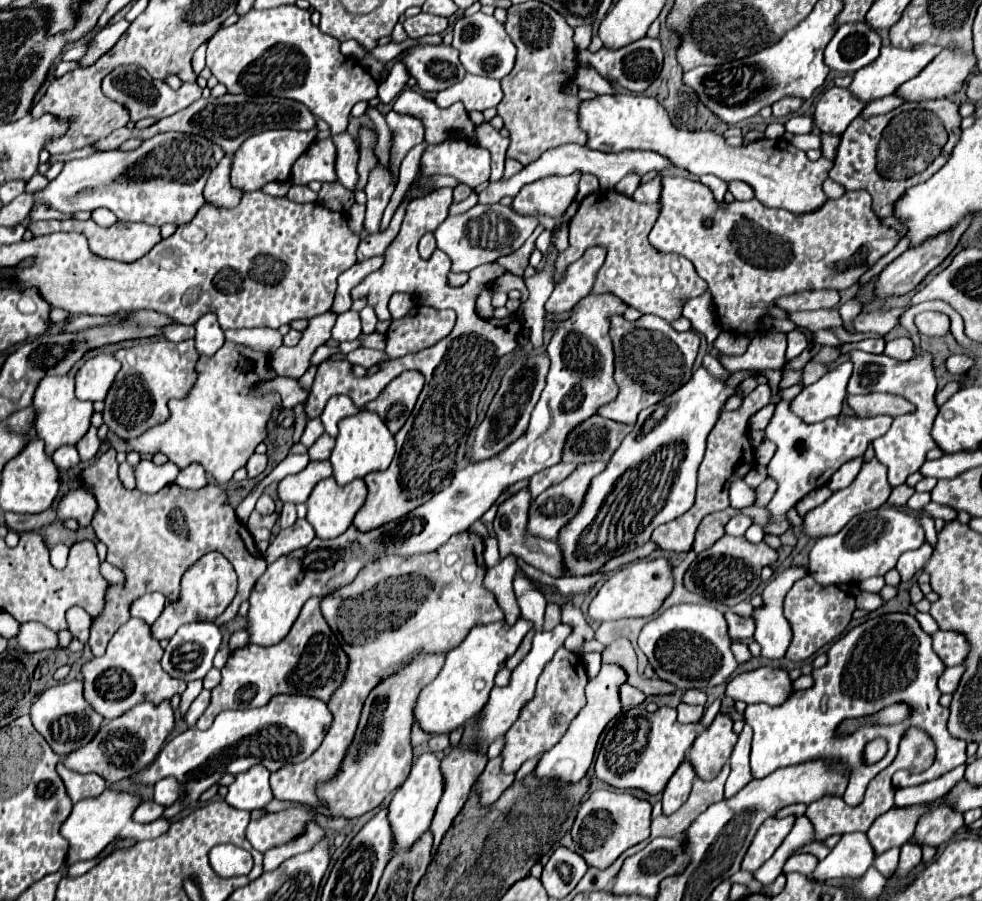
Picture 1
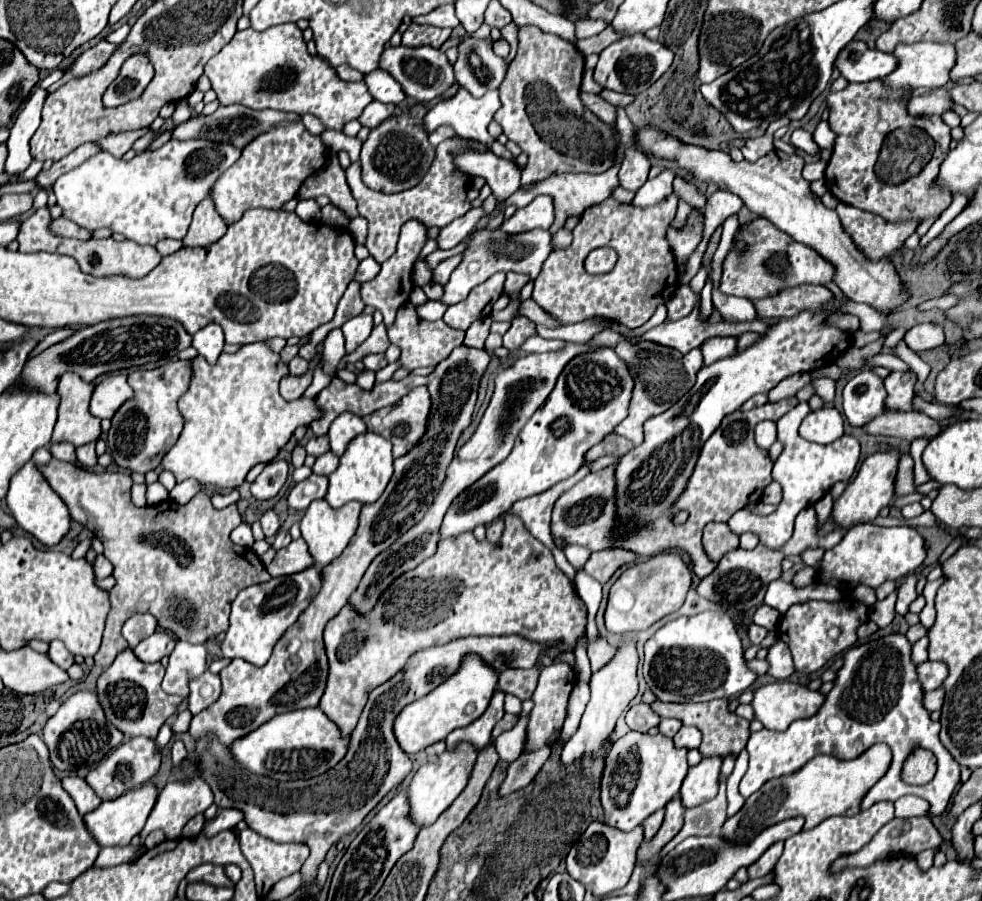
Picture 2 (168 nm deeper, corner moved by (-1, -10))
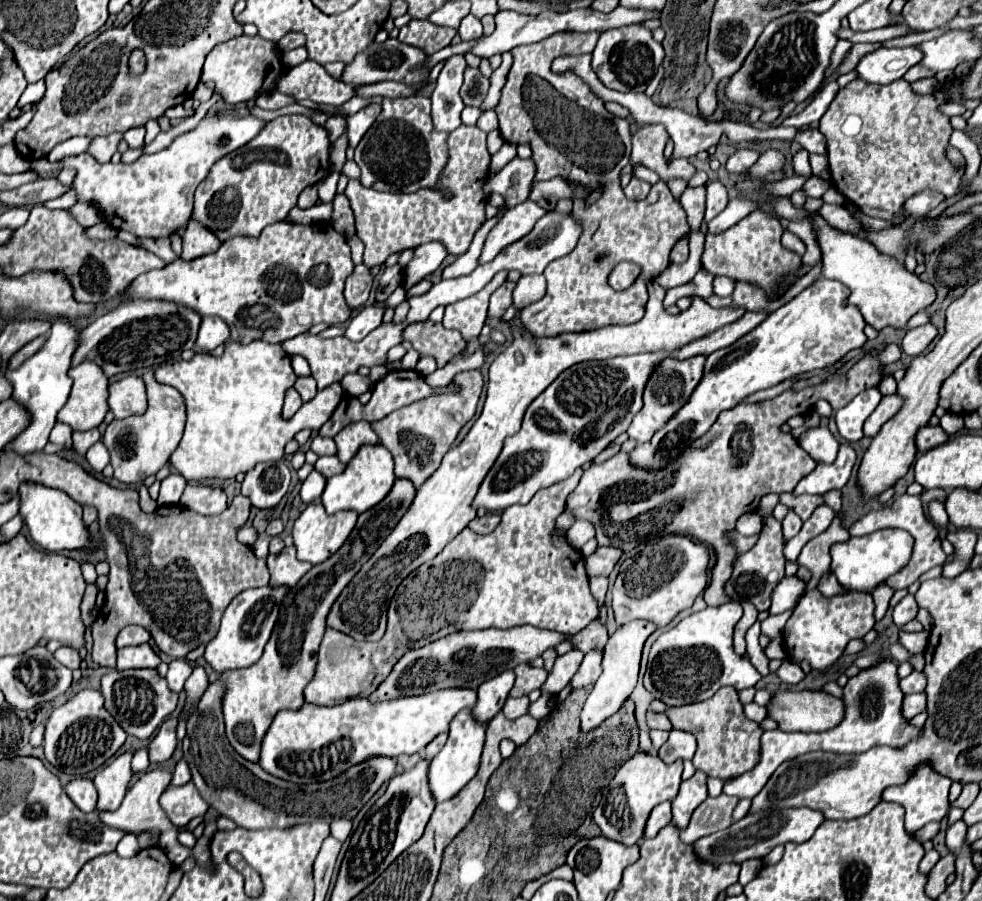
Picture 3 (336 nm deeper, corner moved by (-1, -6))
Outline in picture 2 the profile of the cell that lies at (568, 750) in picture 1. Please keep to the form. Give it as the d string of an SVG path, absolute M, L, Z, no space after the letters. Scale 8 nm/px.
M629 640L627 644L617 648L617 654L613 656L613 660L609 660L609 664L605 664L599 672L591 676L591 700L585 708L579 730L563 746L563 754L561 754L563 764L571 764L575 758L583 756L585 752L589 754L599 750L601 744L607 740L607 736L613 732L621 712L637 696L637 662L639 662L639 656L635 648L635 640Z

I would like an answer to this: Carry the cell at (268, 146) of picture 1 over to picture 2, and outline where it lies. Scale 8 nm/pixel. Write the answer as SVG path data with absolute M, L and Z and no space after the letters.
M297 120L289 124L277 124L269 132L263 132L253 142L249 142L243 148L241 158L231 168L227 168L213 184L211 198L217 214L225 220L225 224L233 224L249 208L279 210L285 202L295 198L301 184L313 172L317 172L317 168L323 168L327 160L329 152L325 144L319 136L309 134L303 122Z

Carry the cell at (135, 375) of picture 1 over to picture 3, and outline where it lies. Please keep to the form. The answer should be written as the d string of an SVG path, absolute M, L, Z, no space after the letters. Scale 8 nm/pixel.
M145 372L141 378L145 382L149 398L149 408L145 410L145 414L133 414L125 420L113 420L103 434L103 444L111 454L115 478L125 484L143 482L147 476L157 474L157 470L161 470L169 462L169 456L181 442L185 428L185 400L181 392L169 384L157 382L153 372Z

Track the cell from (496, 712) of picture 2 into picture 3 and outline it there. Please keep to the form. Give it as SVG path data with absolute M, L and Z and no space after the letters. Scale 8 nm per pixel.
M509 670L509 672L503 672L501 676L491 678L489 682L483 682L477 688L477 704L473 708L473 716L477 716L479 722L489 724L489 720L493 720L503 710L503 704L509 696L513 680L515 680L515 674Z

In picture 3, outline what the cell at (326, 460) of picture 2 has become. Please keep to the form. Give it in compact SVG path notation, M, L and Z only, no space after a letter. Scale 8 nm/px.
M321 456L315 462L315 470L321 472L325 478L335 476L337 472L343 472L343 468L345 468L345 464L341 464L341 460L337 460L337 456Z

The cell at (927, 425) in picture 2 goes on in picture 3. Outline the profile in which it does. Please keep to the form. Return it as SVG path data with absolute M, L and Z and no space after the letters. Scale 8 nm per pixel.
M921 426L917 436L915 436L915 442L917 442L917 450L919 452L925 452L929 448L935 448L937 444L943 444L945 438L949 438L949 434L941 428L941 426Z

